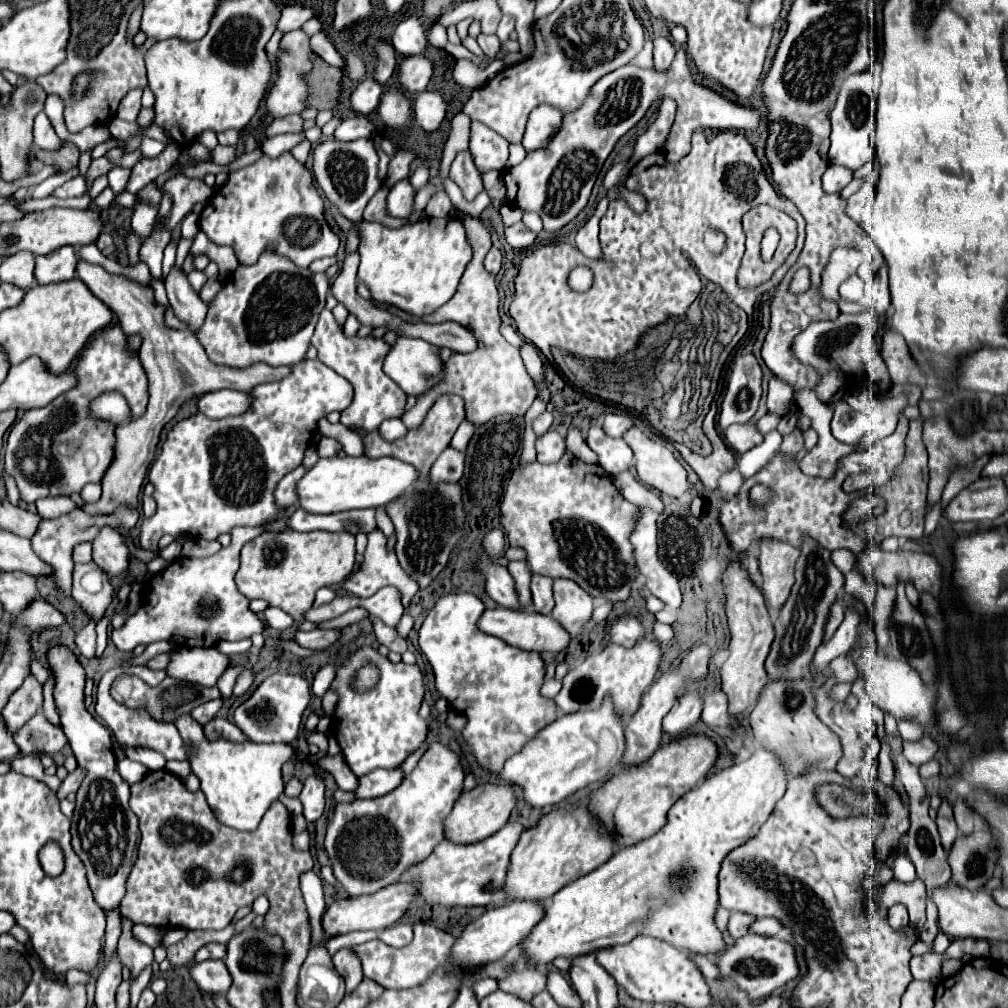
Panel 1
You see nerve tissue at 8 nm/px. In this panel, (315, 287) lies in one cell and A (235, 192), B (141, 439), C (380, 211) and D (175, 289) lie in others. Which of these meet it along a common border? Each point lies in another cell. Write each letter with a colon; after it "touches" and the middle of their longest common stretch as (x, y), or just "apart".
A: touches (278, 255)
B: touches (231, 365)
C: apart
D: touches (204, 318)

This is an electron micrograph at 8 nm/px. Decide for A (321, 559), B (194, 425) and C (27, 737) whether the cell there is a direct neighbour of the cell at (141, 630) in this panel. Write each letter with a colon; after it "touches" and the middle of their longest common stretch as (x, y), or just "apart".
A: touches (239, 565)
B: touches (247, 526)
C: apart

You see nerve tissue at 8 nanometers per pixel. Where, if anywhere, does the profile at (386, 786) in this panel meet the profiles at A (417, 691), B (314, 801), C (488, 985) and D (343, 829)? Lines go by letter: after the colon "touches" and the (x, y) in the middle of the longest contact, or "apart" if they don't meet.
A: touches (377, 769)
B: apart
C: apart
D: touches (384, 794)

